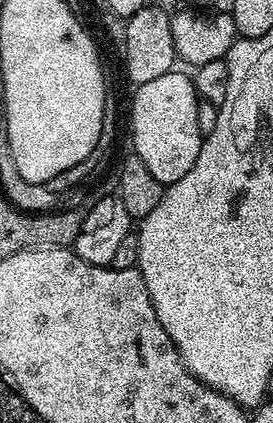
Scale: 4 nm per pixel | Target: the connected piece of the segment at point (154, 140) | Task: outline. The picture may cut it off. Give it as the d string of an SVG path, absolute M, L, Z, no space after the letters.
M171 70L168 74L160 74L160 78L152 78L152 82L137 85L133 89L134 101L130 104L133 155L148 166L152 178L163 186L180 182L180 178L192 170L192 162L196 162L196 154L200 154L204 139L198 121L199 94L193 79L178 71Z

